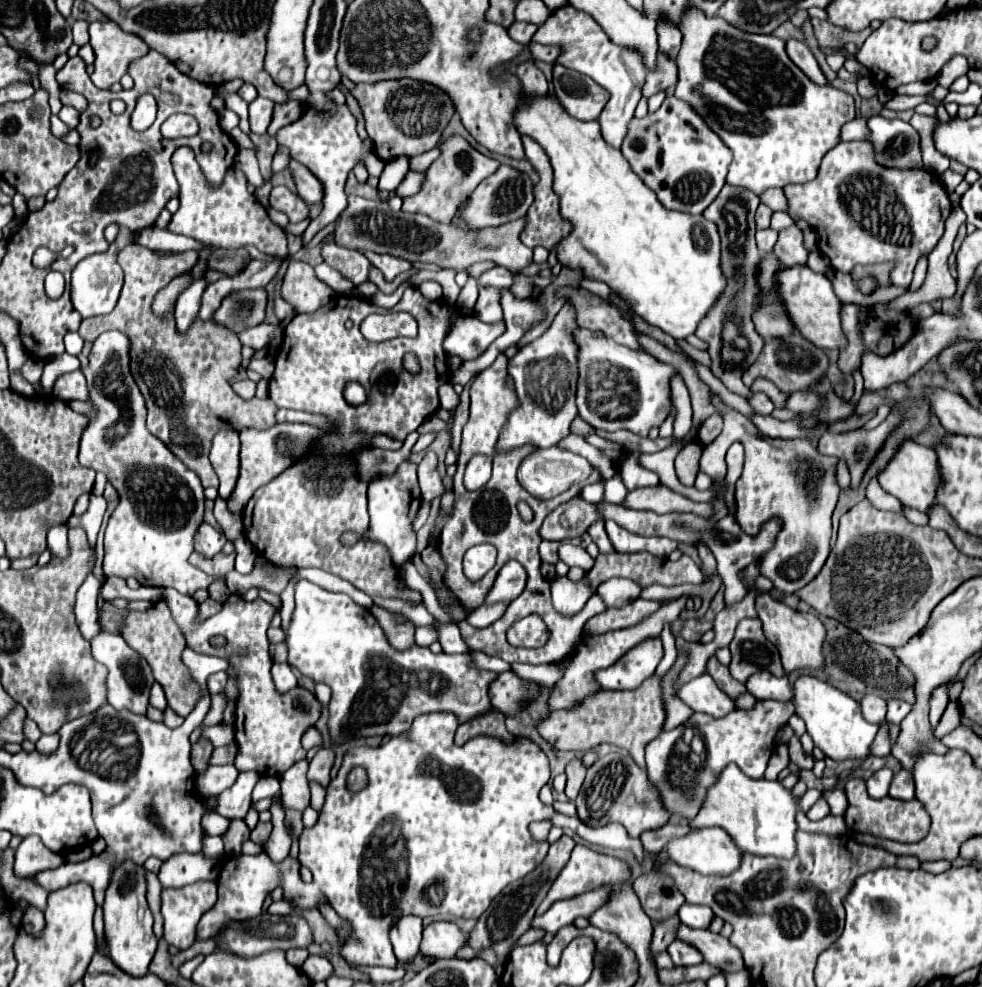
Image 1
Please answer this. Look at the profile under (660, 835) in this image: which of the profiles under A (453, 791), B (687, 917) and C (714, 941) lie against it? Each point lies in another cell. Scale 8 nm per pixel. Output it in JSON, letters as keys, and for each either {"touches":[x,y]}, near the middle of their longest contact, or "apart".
{"A":{"touches":[641,844]},"B":"apart","C":"apart"}

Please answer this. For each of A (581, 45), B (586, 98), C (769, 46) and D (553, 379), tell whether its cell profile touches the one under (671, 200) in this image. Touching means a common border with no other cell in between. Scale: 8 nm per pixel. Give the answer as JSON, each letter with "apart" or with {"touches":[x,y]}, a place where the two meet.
{"A":{"touches":[627,132]},"B":"apart","C":{"touches":[711,130]},"D":"apart"}

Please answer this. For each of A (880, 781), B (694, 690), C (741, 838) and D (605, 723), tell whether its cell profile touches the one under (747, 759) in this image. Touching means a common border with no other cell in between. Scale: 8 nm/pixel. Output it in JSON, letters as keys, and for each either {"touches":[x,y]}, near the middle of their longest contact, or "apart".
{"A":"apart","B":{"touches":[712,716]},"C":{"touches":[716,782]},"D":{"touches":[654,738]}}

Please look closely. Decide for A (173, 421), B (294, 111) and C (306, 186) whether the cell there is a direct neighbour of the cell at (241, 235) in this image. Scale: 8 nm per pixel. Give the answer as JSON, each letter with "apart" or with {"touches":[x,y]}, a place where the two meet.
{"A":{"touches":[164,286]},"B":"apart","C":"apart"}

